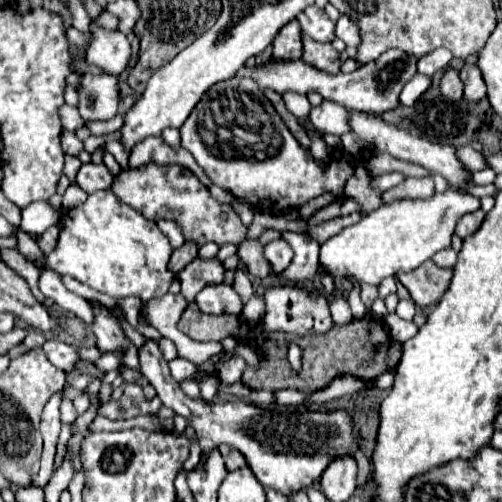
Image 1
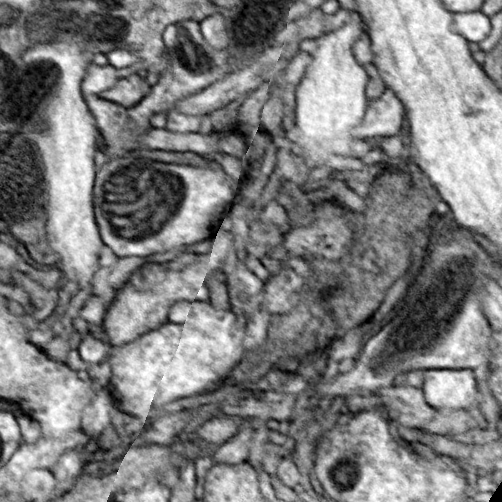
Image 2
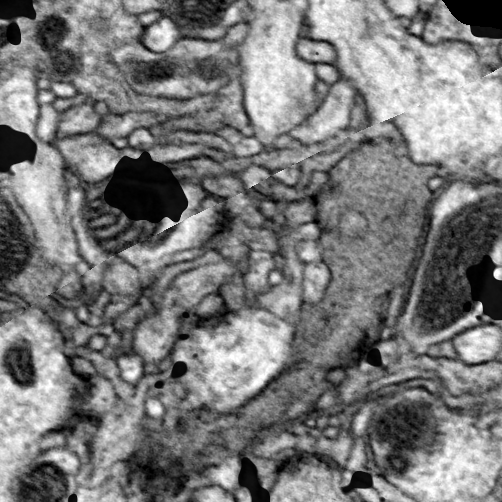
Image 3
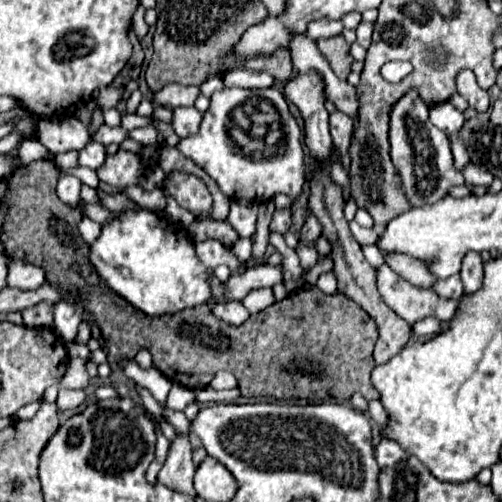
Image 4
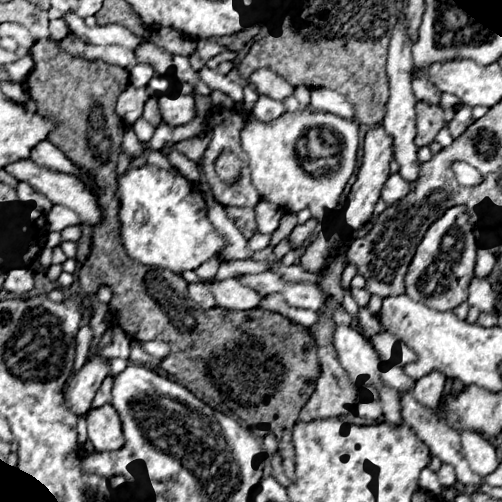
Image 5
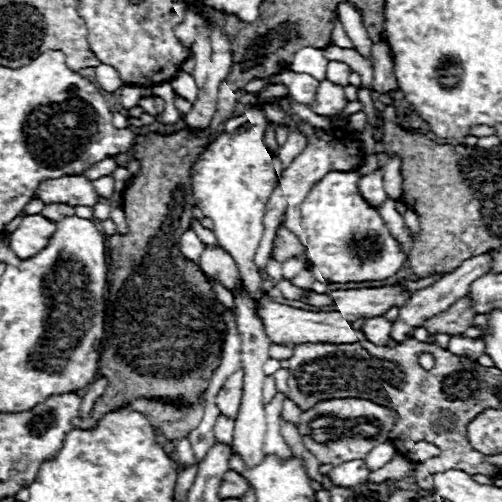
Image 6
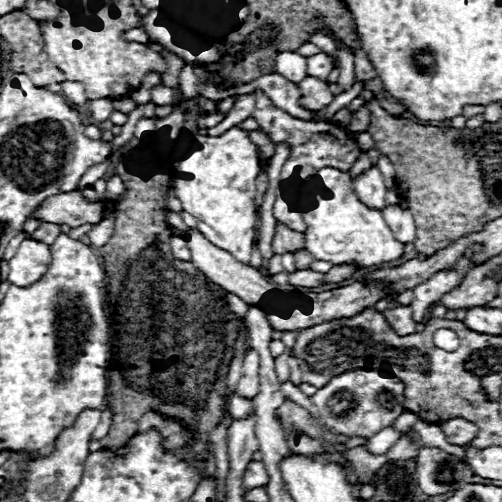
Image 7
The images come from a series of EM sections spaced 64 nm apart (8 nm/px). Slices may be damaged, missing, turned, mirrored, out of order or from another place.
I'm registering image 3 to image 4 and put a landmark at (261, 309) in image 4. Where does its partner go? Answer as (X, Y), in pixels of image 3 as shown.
(322, 250)

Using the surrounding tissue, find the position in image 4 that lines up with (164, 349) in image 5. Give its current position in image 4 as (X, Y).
(227, 380)

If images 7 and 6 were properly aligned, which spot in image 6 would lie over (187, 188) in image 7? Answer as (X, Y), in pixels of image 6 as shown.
(204, 189)

